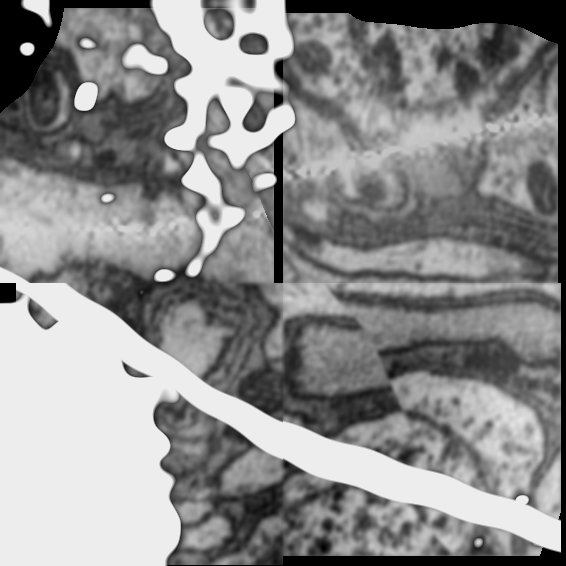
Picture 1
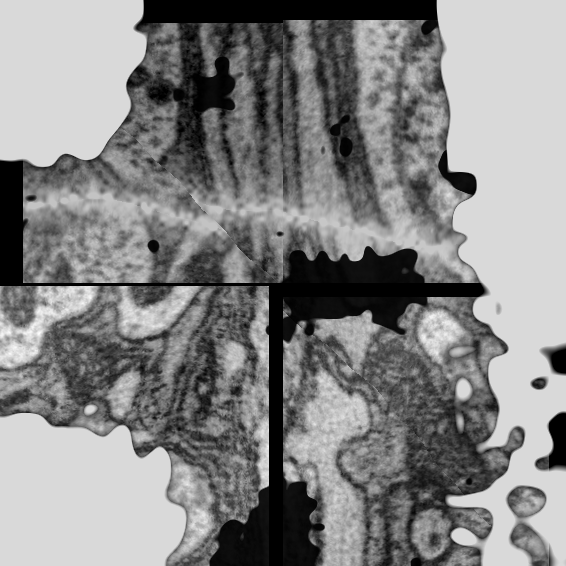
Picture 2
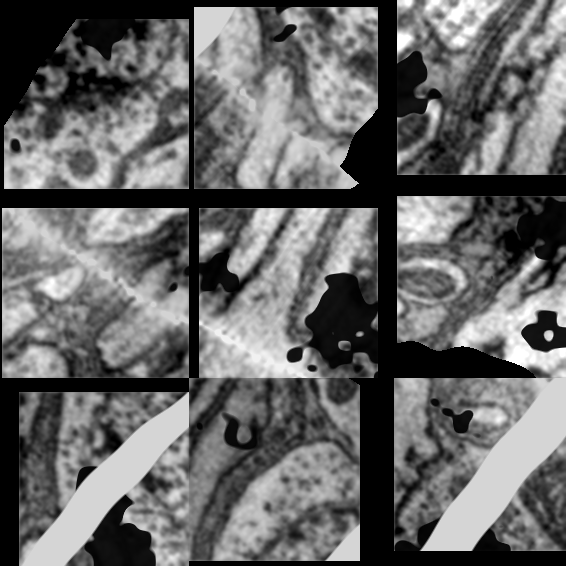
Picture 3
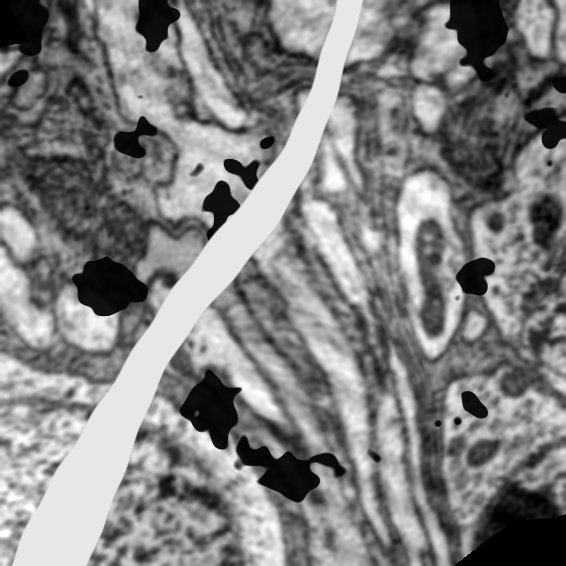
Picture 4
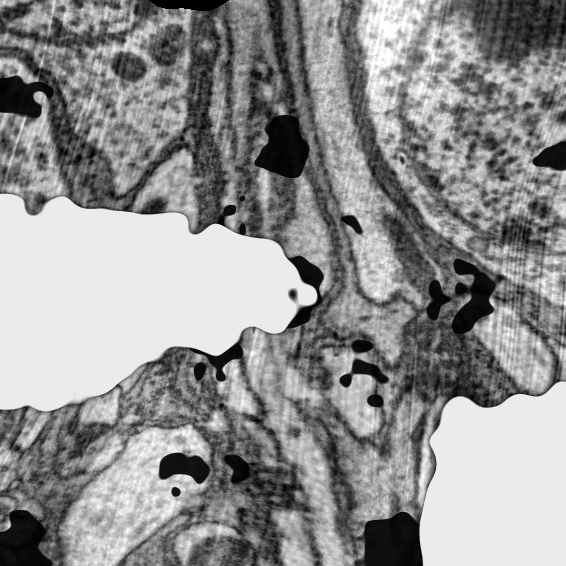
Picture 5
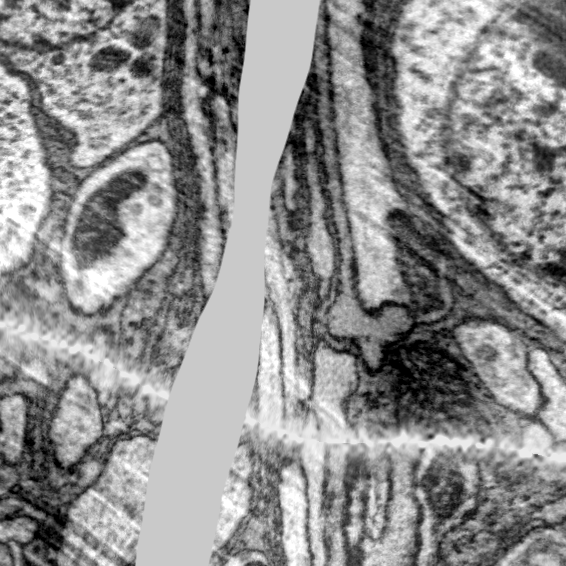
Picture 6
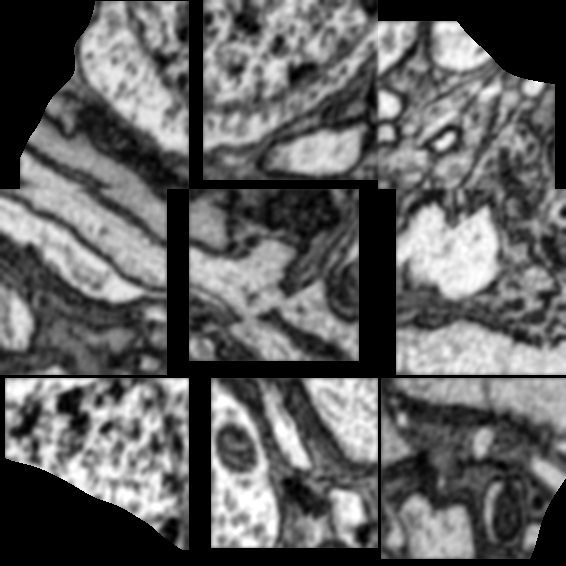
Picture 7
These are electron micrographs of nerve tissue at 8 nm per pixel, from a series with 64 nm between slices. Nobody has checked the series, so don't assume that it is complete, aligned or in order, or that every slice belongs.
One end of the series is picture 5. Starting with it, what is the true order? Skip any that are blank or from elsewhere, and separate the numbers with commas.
5, 6, 2, 4, 3, 1, 7

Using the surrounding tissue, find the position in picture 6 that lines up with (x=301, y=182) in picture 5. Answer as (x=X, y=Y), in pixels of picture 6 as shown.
(x=313, y=192)

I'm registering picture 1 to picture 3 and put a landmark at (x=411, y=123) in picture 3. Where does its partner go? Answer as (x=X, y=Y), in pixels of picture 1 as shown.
(x=383, y=188)

